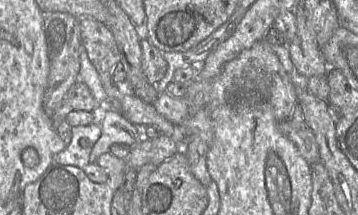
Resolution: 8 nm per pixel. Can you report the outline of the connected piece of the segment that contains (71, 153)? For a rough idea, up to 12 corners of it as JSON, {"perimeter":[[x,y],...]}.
{"perimeter":[[106,106],[92,111],[91,124],[72,127],[70,143],[52,164],[88,165],[101,135]]}

